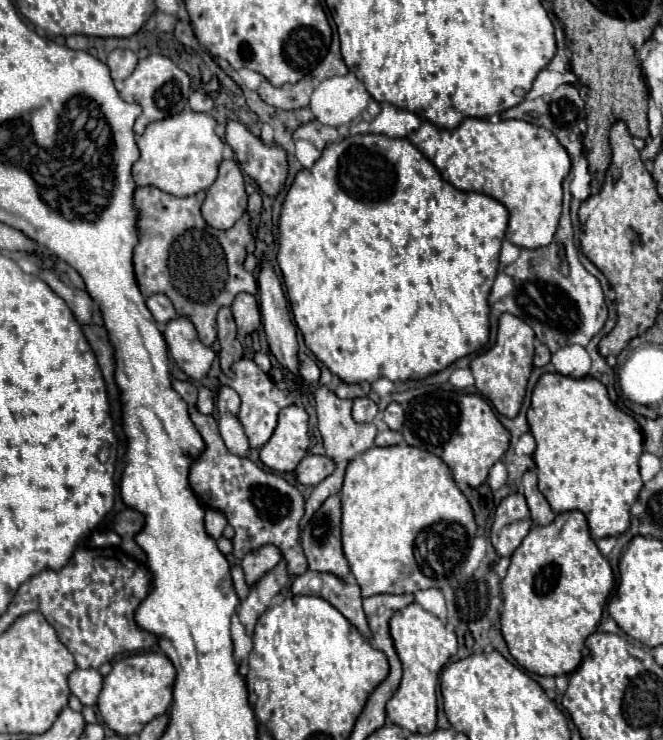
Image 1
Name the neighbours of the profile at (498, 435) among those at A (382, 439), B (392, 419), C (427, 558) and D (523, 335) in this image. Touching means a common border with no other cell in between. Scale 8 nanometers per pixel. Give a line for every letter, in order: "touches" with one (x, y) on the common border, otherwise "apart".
A: touches (402, 436)
B: touches (404, 418)
C: touches (435, 455)
D: touches (488, 401)

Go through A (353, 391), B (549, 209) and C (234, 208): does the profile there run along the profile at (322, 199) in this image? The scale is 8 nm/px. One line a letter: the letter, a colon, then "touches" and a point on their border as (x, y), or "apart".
A: touches (354, 383)
B: touches (460, 189)
C: apart

